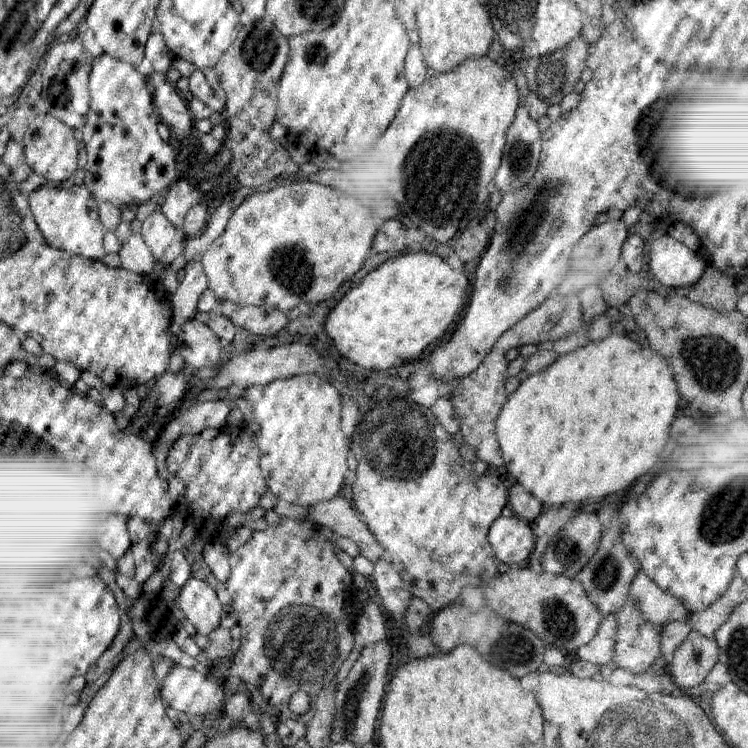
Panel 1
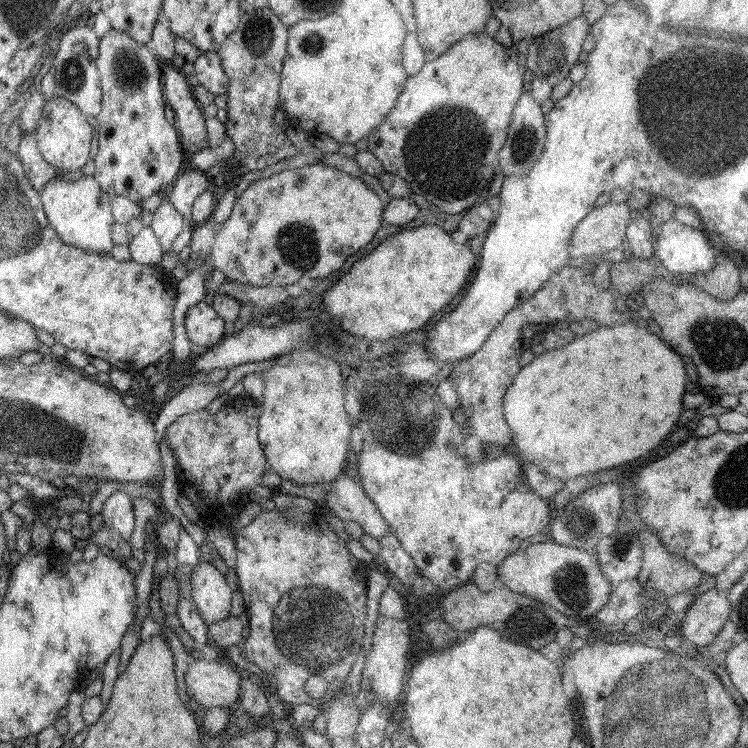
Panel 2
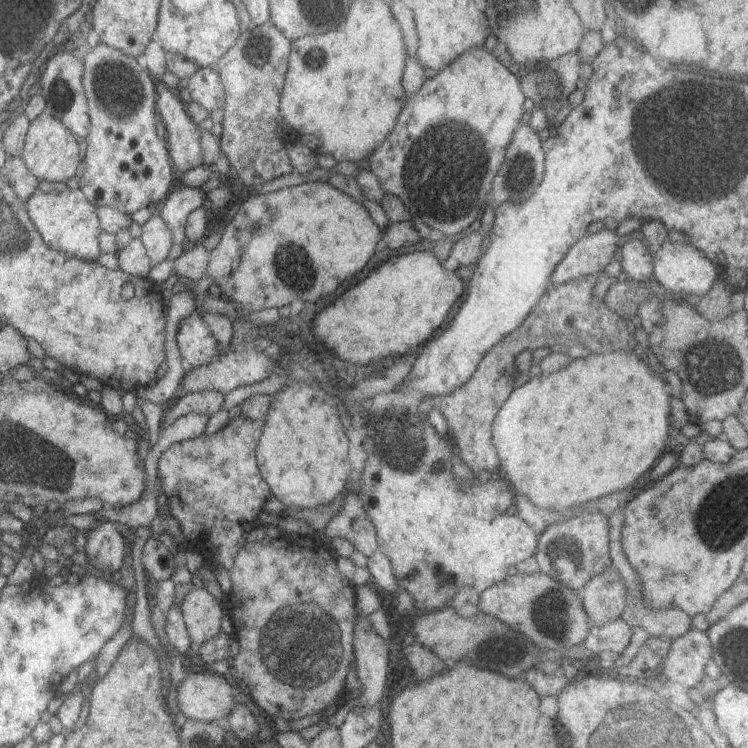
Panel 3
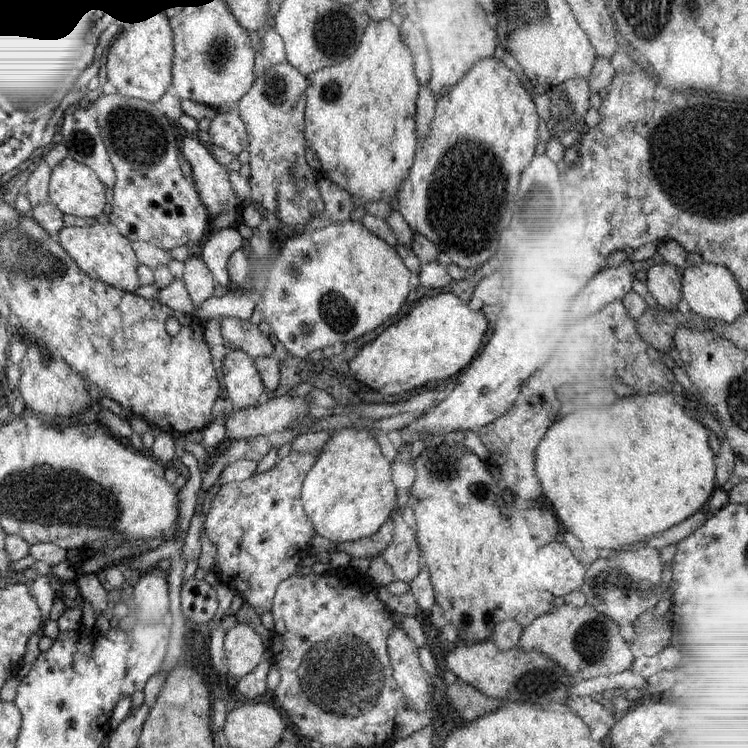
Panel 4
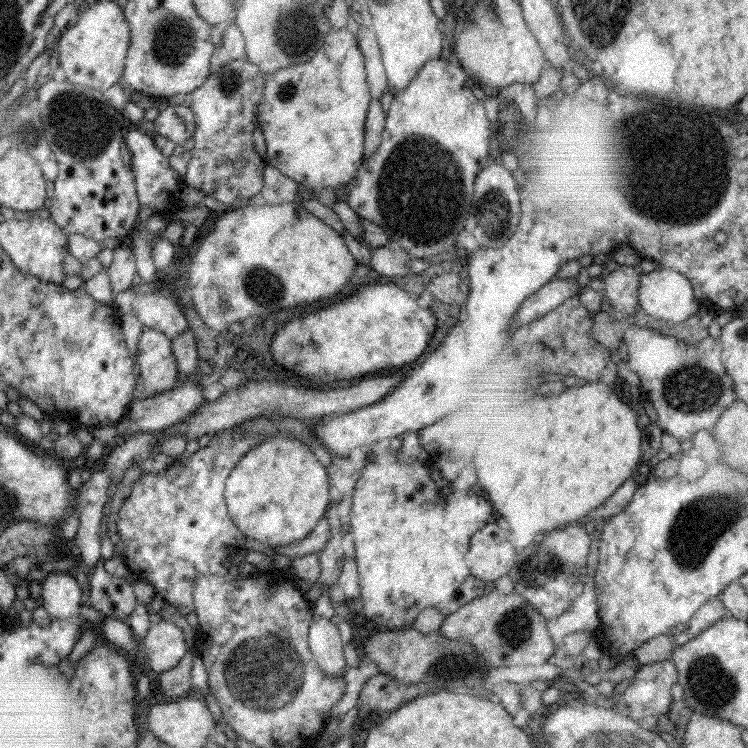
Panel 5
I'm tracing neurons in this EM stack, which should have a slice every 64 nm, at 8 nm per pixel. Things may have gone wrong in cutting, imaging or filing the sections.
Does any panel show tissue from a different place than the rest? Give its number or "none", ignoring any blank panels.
none

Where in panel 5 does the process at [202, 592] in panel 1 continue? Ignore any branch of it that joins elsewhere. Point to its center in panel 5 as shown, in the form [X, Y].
[165, 646]

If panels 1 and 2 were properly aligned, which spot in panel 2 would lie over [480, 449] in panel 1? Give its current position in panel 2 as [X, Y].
[489, 426]

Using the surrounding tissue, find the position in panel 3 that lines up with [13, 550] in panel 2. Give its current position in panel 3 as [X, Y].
[0, 571]

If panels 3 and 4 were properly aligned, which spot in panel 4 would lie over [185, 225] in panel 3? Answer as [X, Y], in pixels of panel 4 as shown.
[227, 263]

